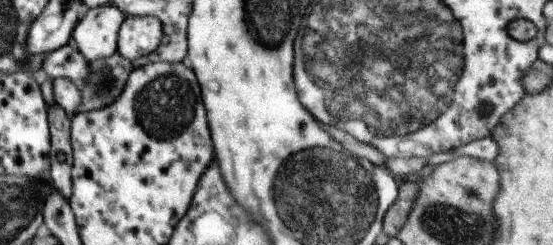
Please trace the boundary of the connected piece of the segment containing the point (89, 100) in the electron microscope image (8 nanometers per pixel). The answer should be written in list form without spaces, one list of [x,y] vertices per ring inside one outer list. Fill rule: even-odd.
[[[117,52],[108,58],[88,61],[84,85],[79,87],[82,101],[76,112],[86,113],[112,105],[124,91],[133,69],[131,61]]]

